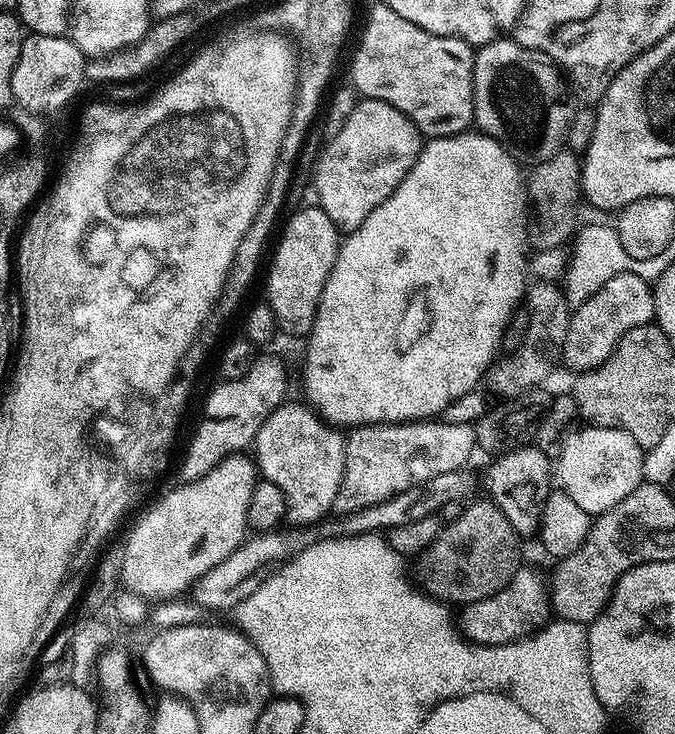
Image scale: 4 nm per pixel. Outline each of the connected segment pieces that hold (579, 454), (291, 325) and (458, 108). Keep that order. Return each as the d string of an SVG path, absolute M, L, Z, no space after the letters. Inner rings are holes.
M584 426L567 436L562 454L556 458L554 474L568 497L573 498L589 516L612 509L643 483L645 451L620 428Z
M320 207L300 208L284 224L284 233L276 244L265 286L266 303L276 319L277 329L288 336L307 337L314 326L318 302L324 284L334 266L342 243L335 222Z
M380 2L369 14L364 37L352 56L350 84L363 99L384 100L404 112L421 137L451 138L474 124L473 63L473 45L453 36L430 34Z

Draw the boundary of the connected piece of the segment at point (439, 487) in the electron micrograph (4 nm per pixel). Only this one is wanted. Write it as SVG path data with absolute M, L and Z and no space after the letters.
M468 470L438 474L438 478L414 486L386 502L363 508L358 512L337 515L335 517L337 520L325 518L319 524L298 526L288 530L292 532L273 530L249 535L244 543L234 550L234 554L222 558L222 562L218 562L214 570L198 578L198 582L190 589L191 599L202 606L209 607L215 614L222 614L227 608L228 611L234 610L247 596L254 594L254 590L258 590L260 583L272 575L279 565L291 560L293 556L297 556L312 544L317 544L320 540L331 540L334 536L360 536L364 532L380 534L389 528L406 526L406 522L418 522L418 518L435 516L446 502L464 500L471 484L472 476Z

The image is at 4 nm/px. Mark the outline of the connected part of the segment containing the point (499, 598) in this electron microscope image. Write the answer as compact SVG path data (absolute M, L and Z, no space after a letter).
M521 566L498 594L463 605L458 616L458 627L474 644L510 644L513 640L523 640L525 636L539 633L550 617L550 588L544 580L528 566Z

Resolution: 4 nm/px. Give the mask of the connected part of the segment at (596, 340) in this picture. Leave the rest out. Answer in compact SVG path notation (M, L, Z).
M617 272L614 278L610 278L602 286L602 290L586 298L586 302L575 305L570 326L566 330L566 342L560 351L562 364L565 364L572 374L589 372L602 366L602 362L610 358L617 342L627 332L643 324L653 323L656 315L653 291L653 285L647 280L638 278L638 274Z

